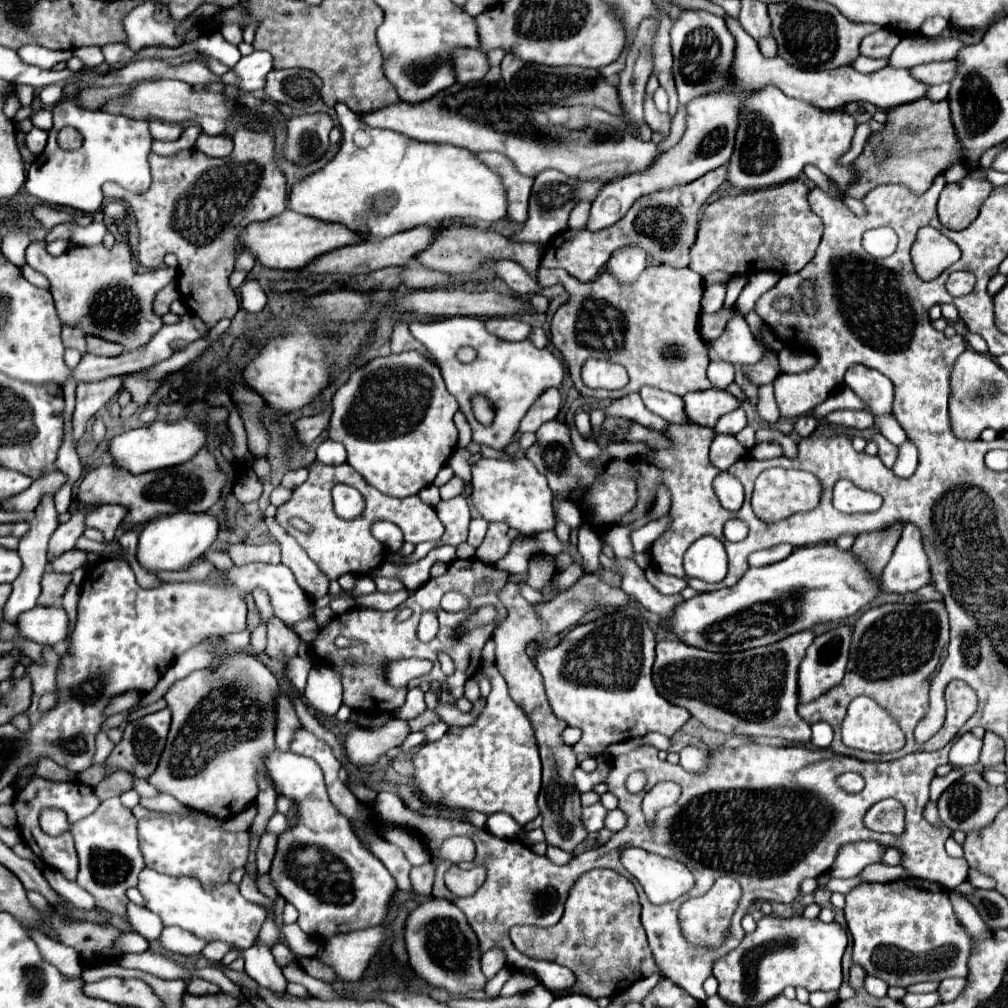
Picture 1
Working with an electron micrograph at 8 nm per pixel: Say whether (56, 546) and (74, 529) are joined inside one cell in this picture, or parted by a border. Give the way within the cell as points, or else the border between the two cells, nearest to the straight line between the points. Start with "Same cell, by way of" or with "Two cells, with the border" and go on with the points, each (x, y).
Same cell, by way of (75, 531)

